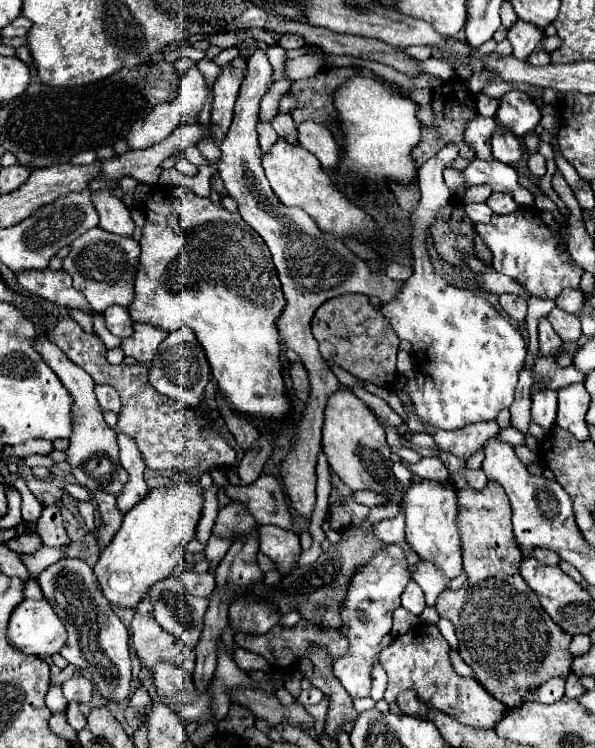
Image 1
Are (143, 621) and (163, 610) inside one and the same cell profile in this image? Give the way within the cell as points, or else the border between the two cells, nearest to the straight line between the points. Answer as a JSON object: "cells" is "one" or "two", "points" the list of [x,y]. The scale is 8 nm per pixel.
{"cells":"two","points":[[142,600],[150,601],[150,604],[153,606],[155,621],[167,633],[175,636],[184,646],[191,649],[195,648]]}

